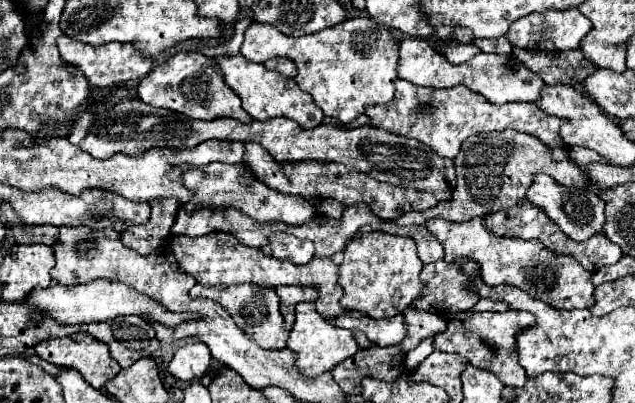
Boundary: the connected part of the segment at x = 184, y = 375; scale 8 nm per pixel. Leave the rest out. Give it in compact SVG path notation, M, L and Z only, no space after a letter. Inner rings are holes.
M187 343L181 349L177 349L173 359L169 361L167 371L181 381L193 381L201 379L209 369L209 365L211 365L211 353L207 345Z

